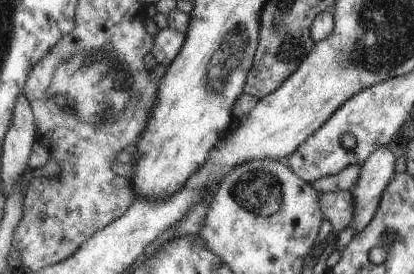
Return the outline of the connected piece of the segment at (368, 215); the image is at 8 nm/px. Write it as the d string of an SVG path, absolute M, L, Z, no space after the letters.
M382 146L362 166L358 182L351 188L355 193L355 217L351 228L357 232L363 231L375 219L383 193L395 177L395 161L395 153Z

